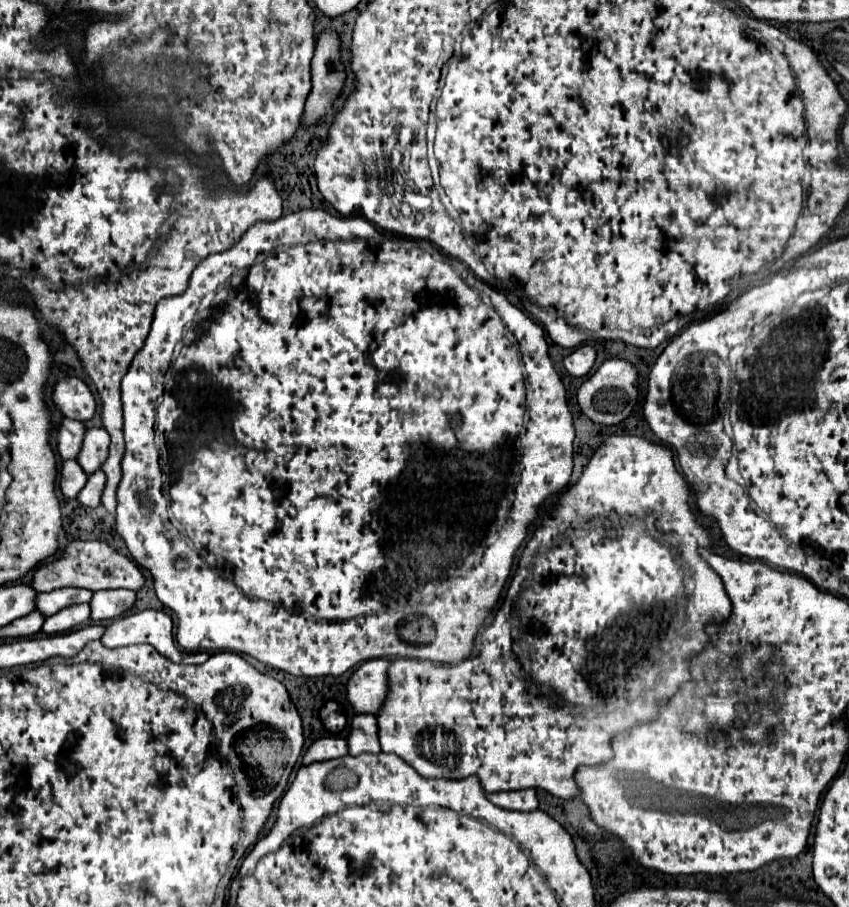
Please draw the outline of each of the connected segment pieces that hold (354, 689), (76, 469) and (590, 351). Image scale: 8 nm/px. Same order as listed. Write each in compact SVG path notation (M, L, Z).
M368 660L348 680L348 700L356 712L380 712L388 696L390 660Z
M66 460L62 464L60 490L66 498L76 498L86 482L88 482L88 474L78 466L76 460Z
M578 346L570 356L564 358L564 368L572 376L586 376L596 362L596 350L592 346Z

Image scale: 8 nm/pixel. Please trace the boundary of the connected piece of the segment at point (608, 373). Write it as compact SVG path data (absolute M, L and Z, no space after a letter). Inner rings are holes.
M608 358L578 388L576 398L578 398L578 406L580 406L582 414L586 414L592 422L602 424L602 426L614 426L614 424L626 420L628 414L632 412L632 406L638 400L638 382L636 380L638 380L638 374L630 362L618 360L618 358ZM634 386L636 386L636 390L634 390Z

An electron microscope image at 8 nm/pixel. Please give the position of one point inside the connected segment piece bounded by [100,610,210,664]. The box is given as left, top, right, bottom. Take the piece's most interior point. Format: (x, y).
(154, 627)

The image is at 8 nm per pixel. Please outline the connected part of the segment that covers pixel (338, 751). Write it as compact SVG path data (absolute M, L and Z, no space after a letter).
M326 736L316 740L308 752L304 754L302 762L304 764L312 764L312 762L322 762L322 760L334 760L334 758L342 758L348 754L348 744L344 738L338 736Z

